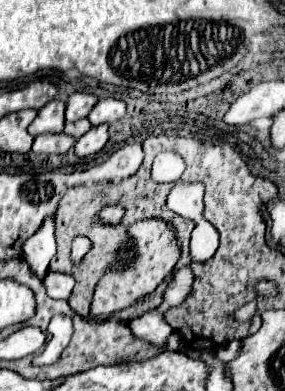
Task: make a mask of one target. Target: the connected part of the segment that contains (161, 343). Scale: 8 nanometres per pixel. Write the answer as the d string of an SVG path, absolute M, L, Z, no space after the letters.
M158 307L158 309L152 309L150 313L134 319L130 323L132 333L138 339L146 339L146 341L150 341L150 343L166 349L166 339L173 332L173 329L170 325L166 325L166 321L162 321L162 313L164 311L166 311L164 307Z

